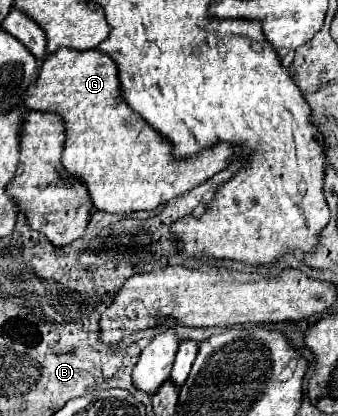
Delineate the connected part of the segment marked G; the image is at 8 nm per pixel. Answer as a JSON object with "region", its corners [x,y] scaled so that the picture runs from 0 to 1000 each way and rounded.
{"region":[[[175,115],[151,135],[139,130],[115,173],[115,188],[104,207],[80,216],[74,250],[86,264],[133,264],[175,274],[192,293],[198,337],[192,337],[192,365],[186,365],[186,399],[204,418],[246,428],[246,438],[263,452],[269,486],[287,505],[334,510],[334,514],[370,514],[399,505],[459,505],[476,490],[494,490],[518,471],[541,471],[577,447],[601,442],[624,423],[666,409],[683,389],[683,380],[701,370],[695,351],[672,346],[636,346],[612,361],[595,361],[589,370],[565,380],[518,380],[506,361],[506,341],[494,341],[464,313],[435,303],[423,279],[399,274],[376,245],[358,240],[358,197],[352,197],[352,168],[328,135],[293,125],[293,120],[216,120],[216,115]]]}

